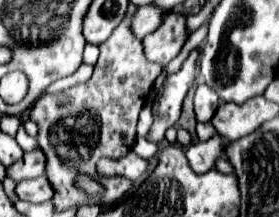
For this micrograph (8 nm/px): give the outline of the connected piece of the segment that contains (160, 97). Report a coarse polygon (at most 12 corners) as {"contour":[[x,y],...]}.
{"contour":[[199,52],[163,82],[147,140],[161,142],[179,120]]}

